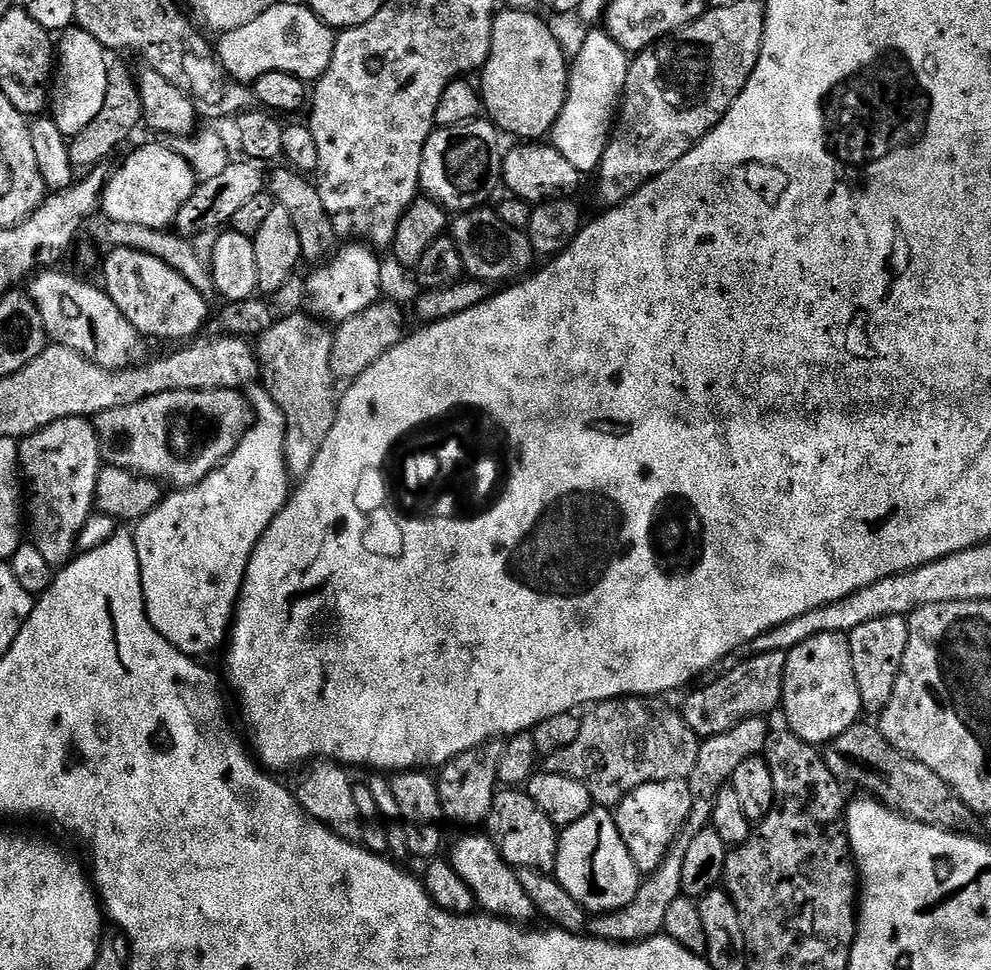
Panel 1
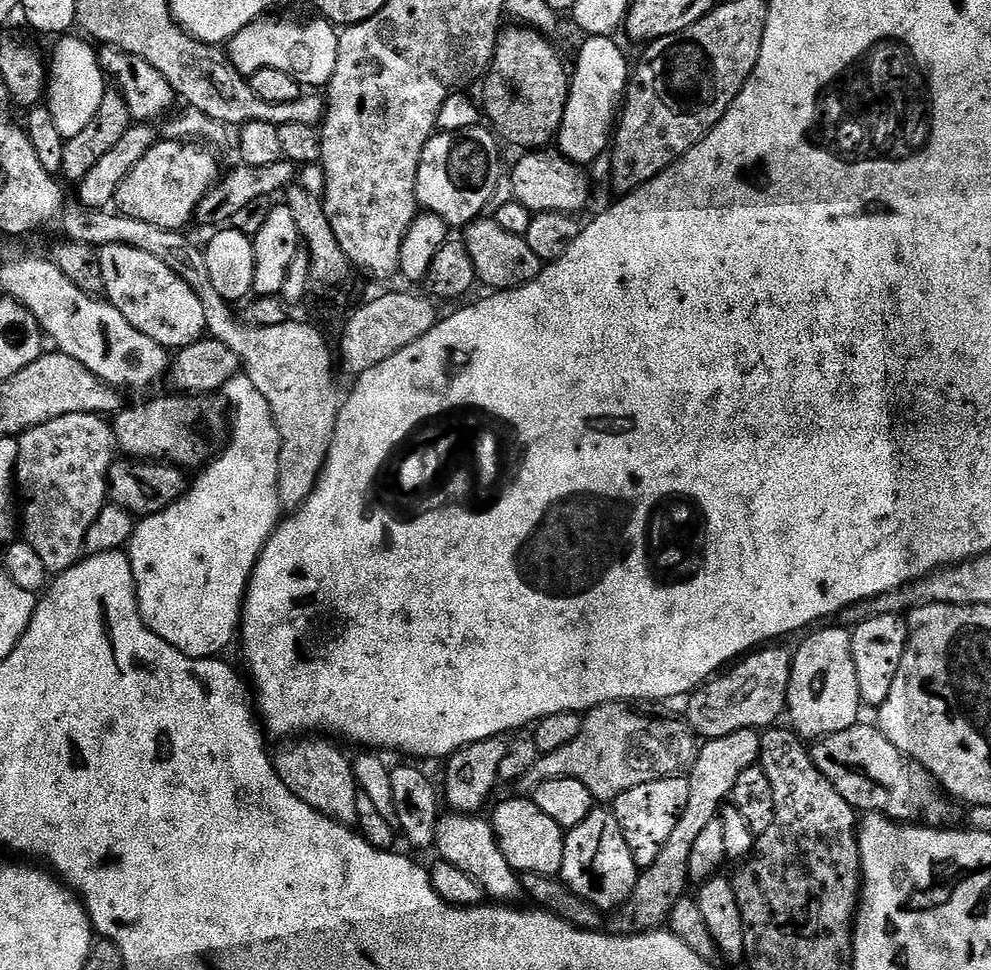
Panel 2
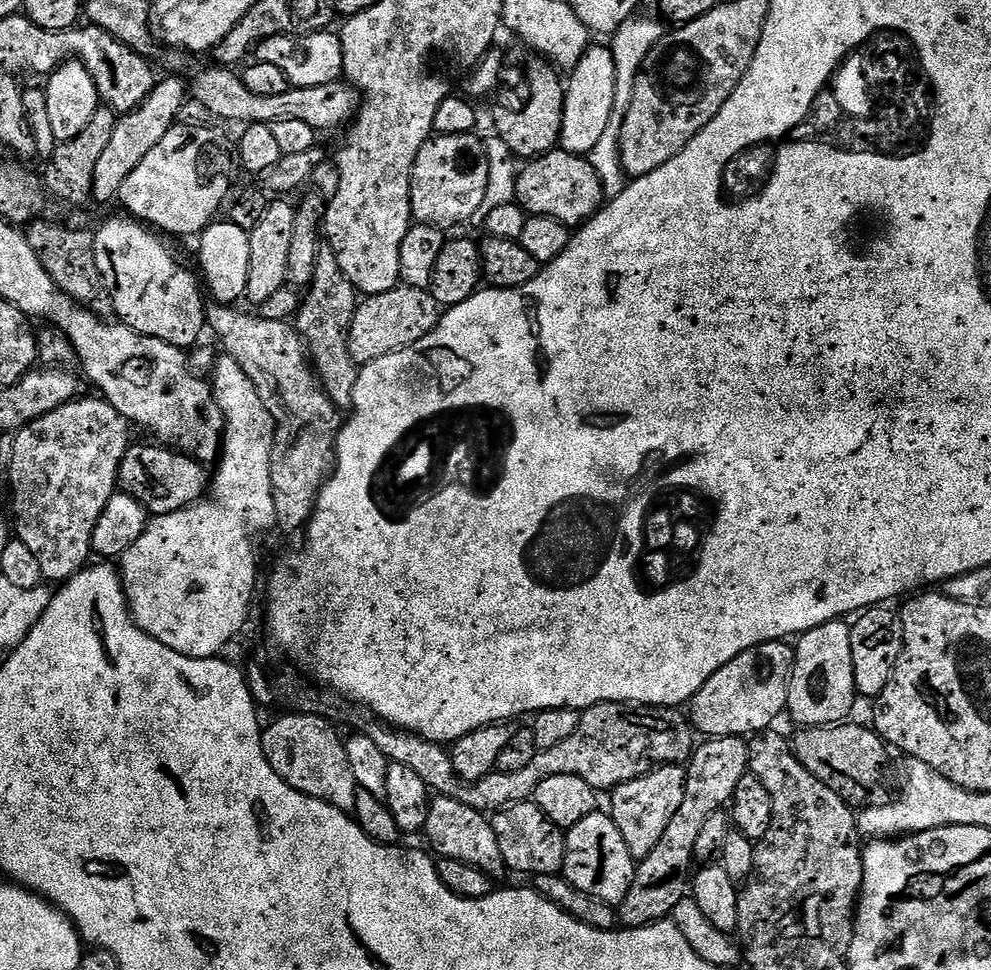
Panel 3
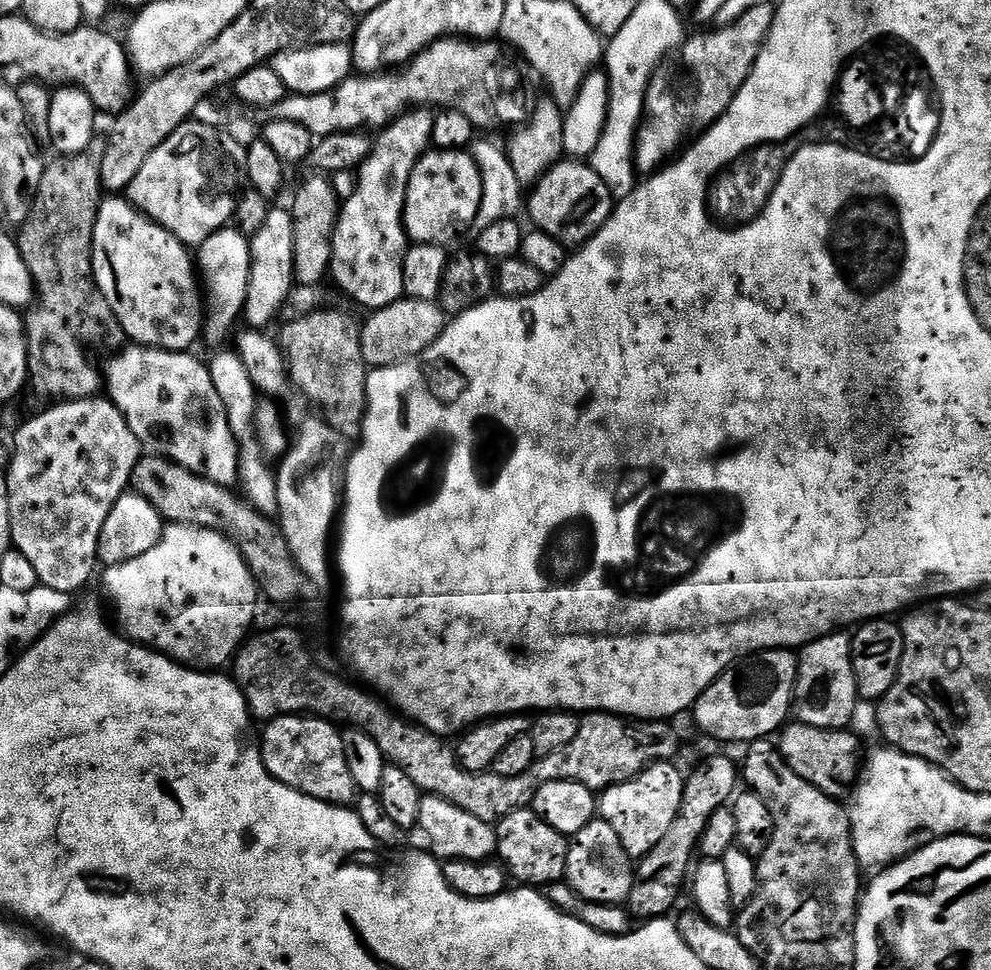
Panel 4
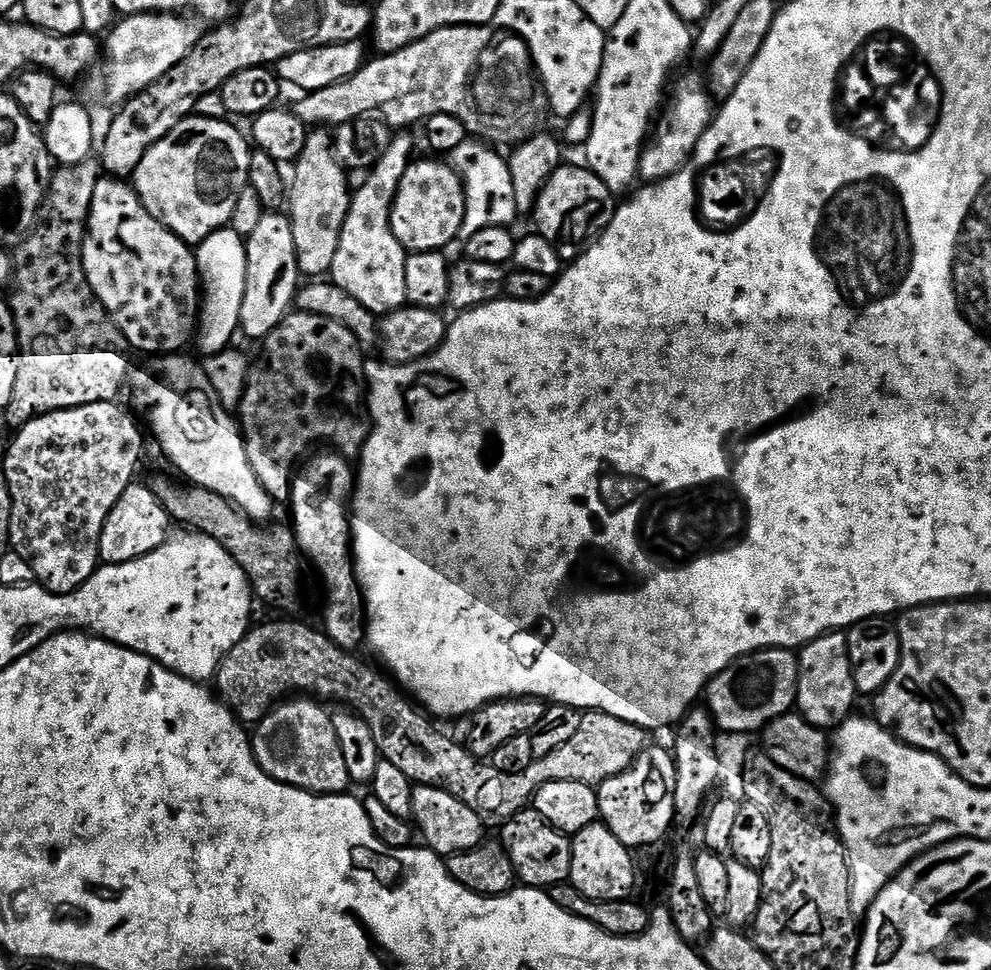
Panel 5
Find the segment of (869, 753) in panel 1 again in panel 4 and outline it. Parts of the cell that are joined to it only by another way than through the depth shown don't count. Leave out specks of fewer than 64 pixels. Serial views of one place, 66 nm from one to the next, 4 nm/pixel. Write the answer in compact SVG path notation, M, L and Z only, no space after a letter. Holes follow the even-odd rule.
M789 722L780 729L778 751L790 766L790 770L798 774L798 778L806 778L806 782L829 794L837 791L836 784L851 785L857 779L858 765L862 760L860 740L852 730L819 728L799 722Z

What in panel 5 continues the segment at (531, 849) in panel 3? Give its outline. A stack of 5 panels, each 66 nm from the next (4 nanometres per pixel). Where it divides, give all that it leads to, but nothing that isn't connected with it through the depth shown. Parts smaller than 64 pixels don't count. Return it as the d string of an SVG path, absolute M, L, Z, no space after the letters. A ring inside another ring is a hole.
M529 806L514 814L499 829L498 839L503 844L510 862L514 862L517 881L521 885L550 890L555 884L563 884L572 875L572 841L558 831L542 814Z

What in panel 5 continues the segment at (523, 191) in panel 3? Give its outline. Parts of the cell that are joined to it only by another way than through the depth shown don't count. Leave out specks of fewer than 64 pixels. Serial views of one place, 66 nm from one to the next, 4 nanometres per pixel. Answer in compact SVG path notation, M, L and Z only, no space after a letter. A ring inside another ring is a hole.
M587 166L554 170L544 189L536 197L535 231L560 252L561 261L571 262L585 251L586 245L595 240L610 226L618 207L617 197Z

